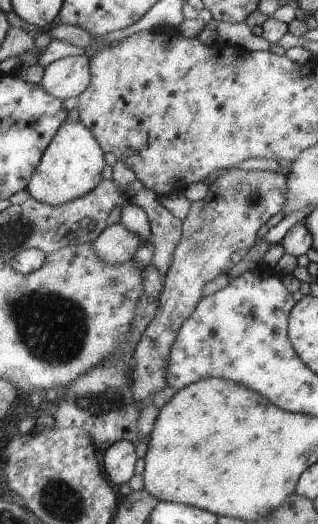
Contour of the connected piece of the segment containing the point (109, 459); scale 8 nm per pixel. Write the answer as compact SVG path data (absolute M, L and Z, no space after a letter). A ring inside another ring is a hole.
M121 440L104 452L104 467L113 483L123 485L137 475L137 443L131 440Z

